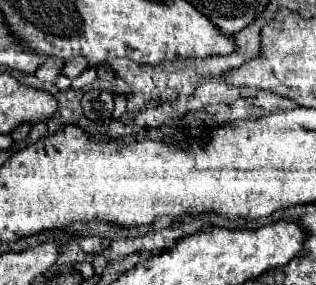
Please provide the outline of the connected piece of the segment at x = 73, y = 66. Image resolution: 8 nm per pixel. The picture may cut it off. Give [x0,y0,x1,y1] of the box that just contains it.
[62,59,86,79]

